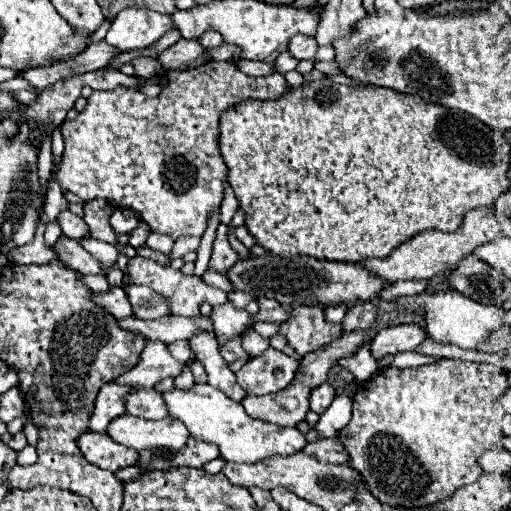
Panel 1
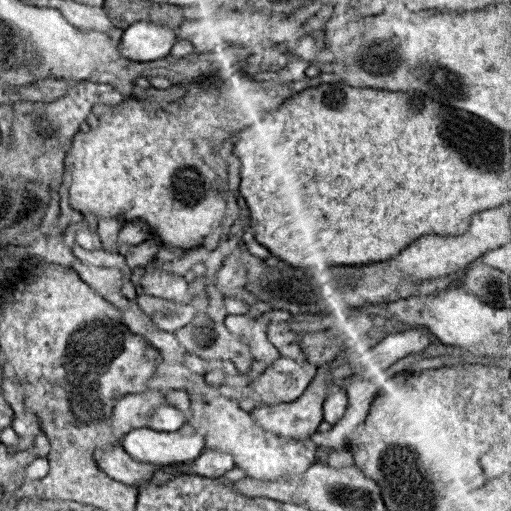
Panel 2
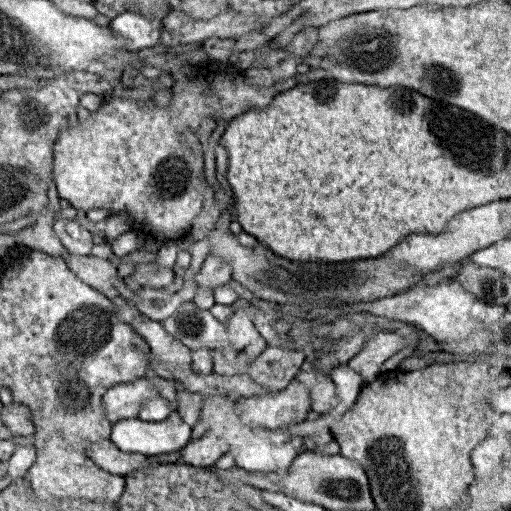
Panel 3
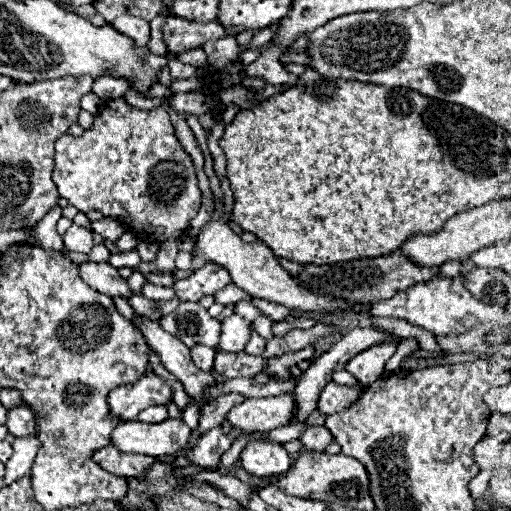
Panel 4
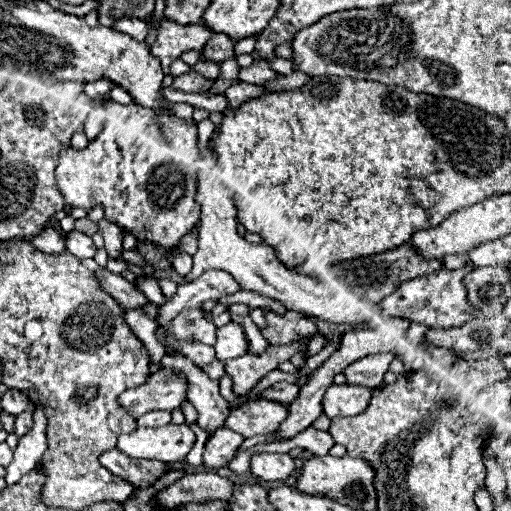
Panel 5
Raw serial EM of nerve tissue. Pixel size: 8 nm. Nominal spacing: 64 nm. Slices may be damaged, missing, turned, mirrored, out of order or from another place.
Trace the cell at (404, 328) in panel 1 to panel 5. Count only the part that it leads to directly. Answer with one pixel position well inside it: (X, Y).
(369, 372)

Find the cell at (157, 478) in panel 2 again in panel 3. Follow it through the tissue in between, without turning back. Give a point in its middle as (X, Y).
(170, 458)

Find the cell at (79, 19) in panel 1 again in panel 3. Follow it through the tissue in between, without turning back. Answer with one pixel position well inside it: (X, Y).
(67, 4)

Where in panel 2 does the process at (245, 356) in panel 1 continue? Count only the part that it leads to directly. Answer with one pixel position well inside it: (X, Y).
(208, 340)

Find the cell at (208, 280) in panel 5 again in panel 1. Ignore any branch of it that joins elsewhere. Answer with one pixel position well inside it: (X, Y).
(223, 257)

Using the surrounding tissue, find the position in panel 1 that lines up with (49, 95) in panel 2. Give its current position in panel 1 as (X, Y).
(37, 84)

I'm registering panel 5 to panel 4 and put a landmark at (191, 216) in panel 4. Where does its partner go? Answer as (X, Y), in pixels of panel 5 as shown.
(194, 218)

